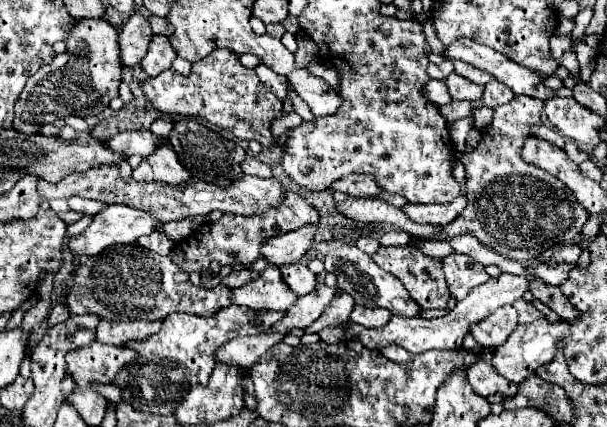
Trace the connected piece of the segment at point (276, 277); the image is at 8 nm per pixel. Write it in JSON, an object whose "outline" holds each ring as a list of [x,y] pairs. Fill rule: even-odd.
{"outline":[[[267,267],[251,283],[231,289],[229,299],[233,305],[243,305],[255,311],[287,311],[295,303],[297,295],[293,295],[293,291],[281,283],[279,267]]]}

